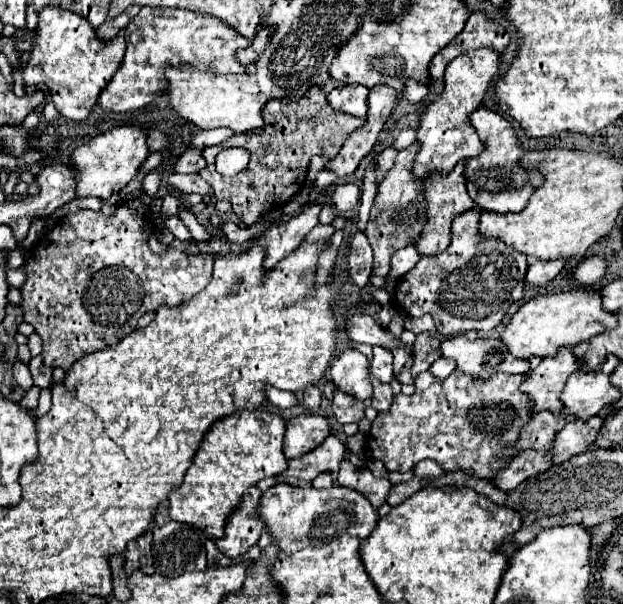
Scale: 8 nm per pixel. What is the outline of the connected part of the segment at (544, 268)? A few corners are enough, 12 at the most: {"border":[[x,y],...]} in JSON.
{"border":[[531,260],[525,282],[545,286],[565,260]]}

